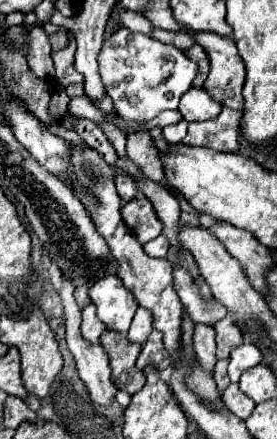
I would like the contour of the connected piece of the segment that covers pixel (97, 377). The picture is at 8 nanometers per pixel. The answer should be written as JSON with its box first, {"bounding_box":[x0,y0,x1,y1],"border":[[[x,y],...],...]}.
{"bounding_box":[59,277,115,405],"border":[[[63,277],[63,289],[59,291],[61,295],[61,301],[63,301],[63,307],[65,307],[65,329],[67,329],[67,345],[69,345],[69,351],[73,353],[75,357],[75,363],[77,363],[77,371],[79,371],[79,377],[81,381],[85,383],[93,403],[97,405],[111,405],[113,399],[115,399],[115,385],[111,383],[111,367],[109,367],[109,359],[107,359],[107,353],[101,345],[91,345],[87,343],[83,337],[81,337],[81,331],[79,331],[79,325],[81,325],[81,311],[73,299],[73,285],[67,277]]]}

